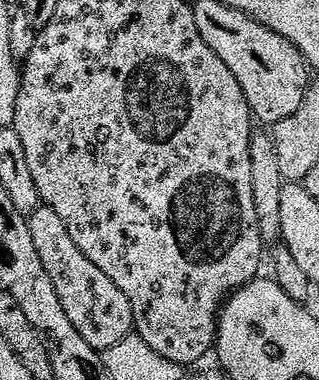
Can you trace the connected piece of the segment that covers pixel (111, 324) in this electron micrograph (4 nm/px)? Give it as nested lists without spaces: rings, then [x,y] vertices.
[[[41,205],[34,214],[27,216],[27,220],[42,269],[50,273],[54,289],[58,289],[58,301],[62,301],[62,309],[66,309],[66,317],[70,317],[70,325],[74,325],[84,340],[101,353],[133,334],[132,310],[126,293],[122,293],[122,289],[118,289],[118,285],[114,285],[114,281],[78,249],[78,245],[74,245],[74,237],[70,237],[62,217],[58,217],[52,207]]]

